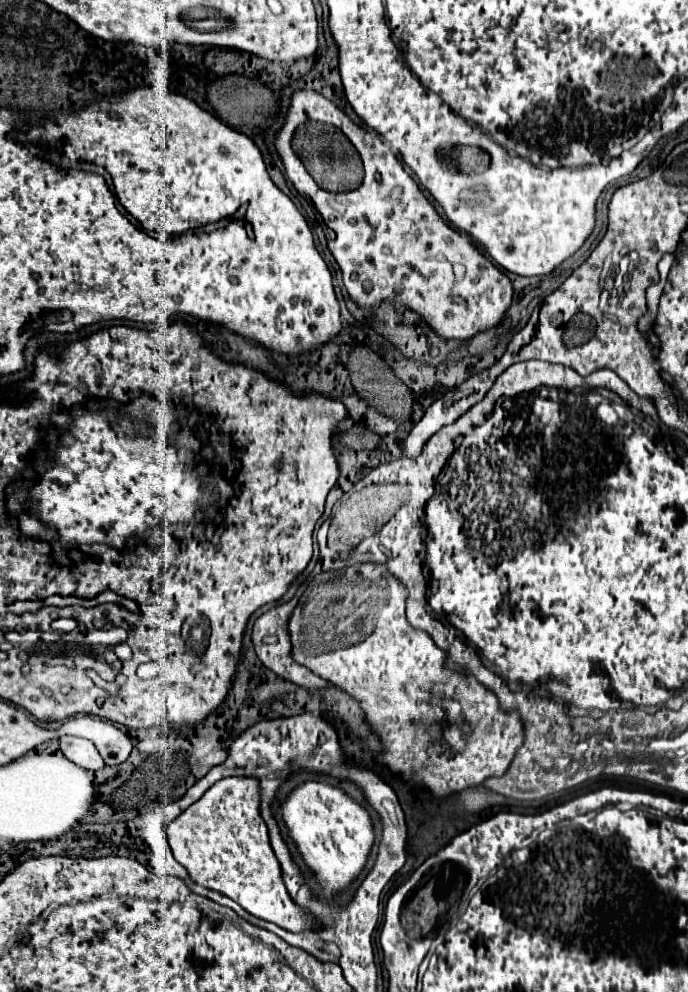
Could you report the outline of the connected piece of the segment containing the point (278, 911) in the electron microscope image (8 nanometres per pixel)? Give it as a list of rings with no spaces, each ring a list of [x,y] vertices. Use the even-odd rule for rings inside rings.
[[[253,778],[219,780],[167,826],[167,836],[175,860],[189,872],[195,884],[235,900],[249,914],[289,932],[303,932],[311,926],[289,898],[281,880],[279,862],[269,846],[267,826],[259,816],[259,788]]]

